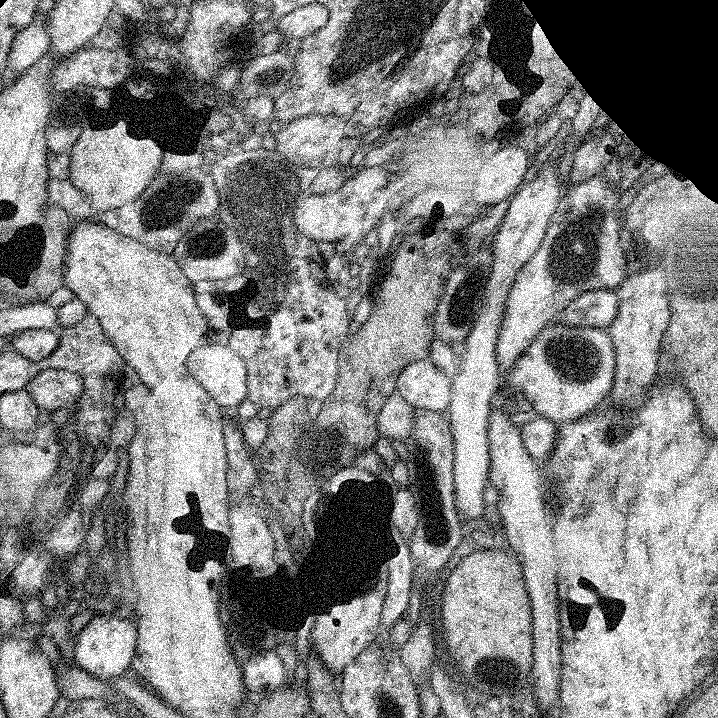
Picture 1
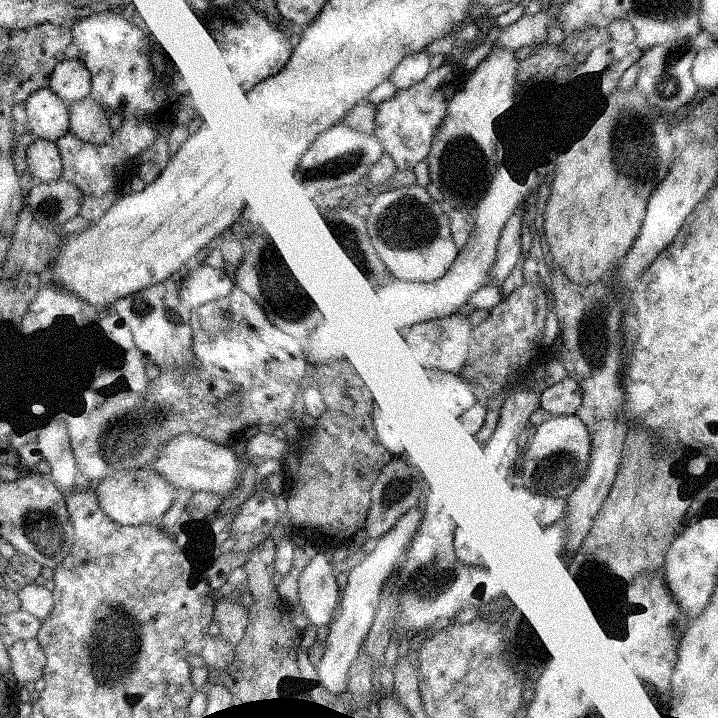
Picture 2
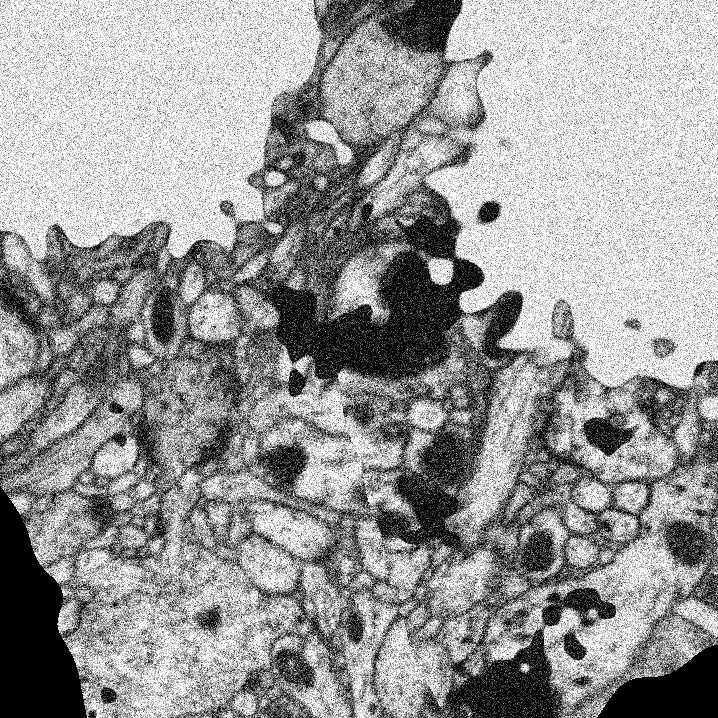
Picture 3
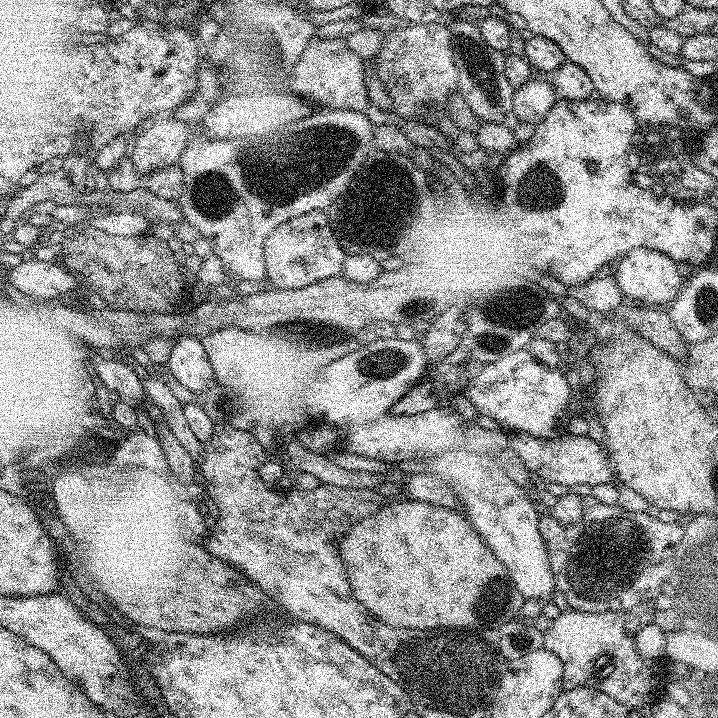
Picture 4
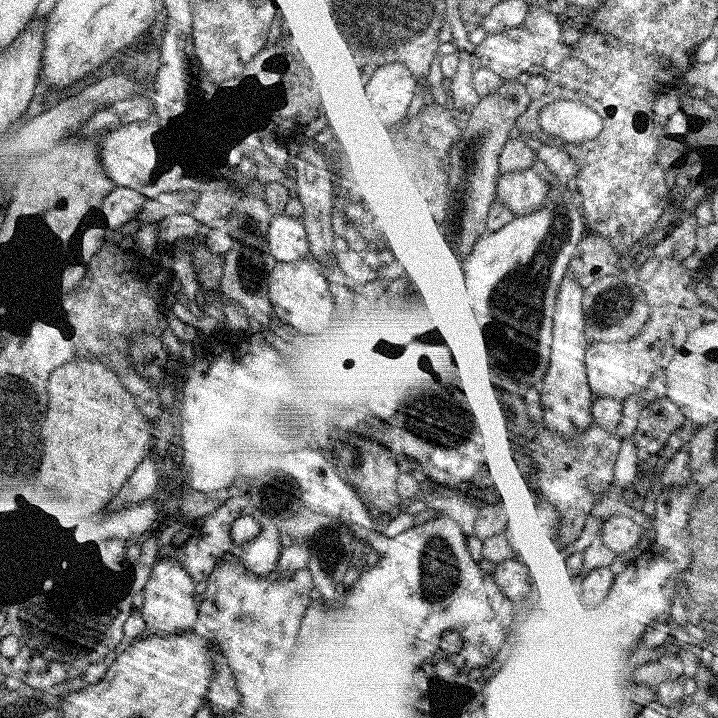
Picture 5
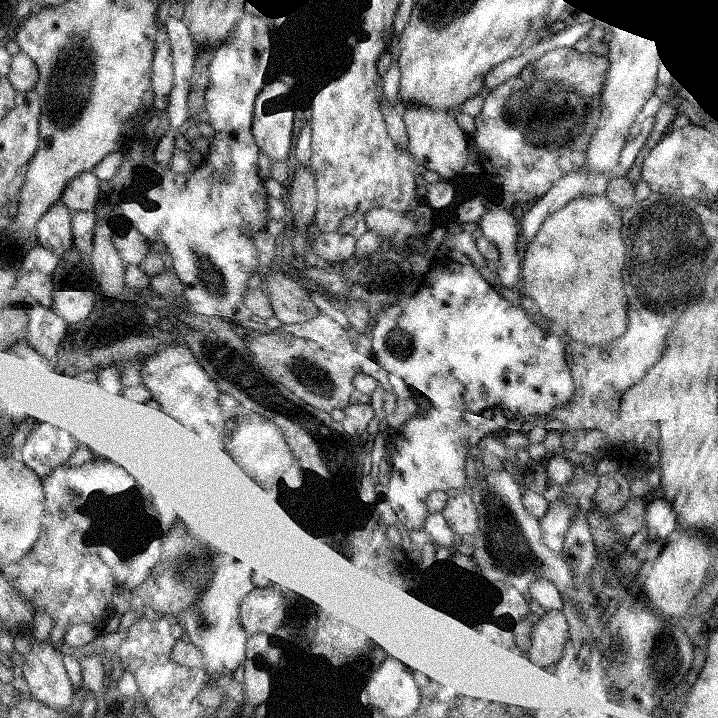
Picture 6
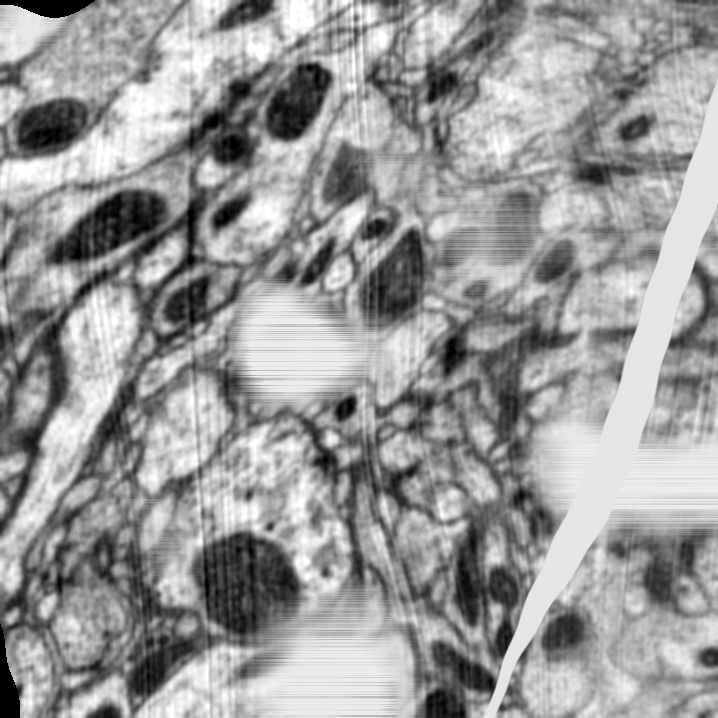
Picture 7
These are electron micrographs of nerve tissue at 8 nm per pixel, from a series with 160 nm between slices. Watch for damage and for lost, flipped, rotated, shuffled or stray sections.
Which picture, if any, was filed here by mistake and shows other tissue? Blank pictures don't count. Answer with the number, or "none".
7

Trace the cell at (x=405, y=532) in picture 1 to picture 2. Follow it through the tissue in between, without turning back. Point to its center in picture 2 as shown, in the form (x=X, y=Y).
(x=511, y=244)

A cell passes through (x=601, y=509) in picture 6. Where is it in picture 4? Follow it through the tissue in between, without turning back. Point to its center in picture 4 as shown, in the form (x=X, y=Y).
(x=161, y=395)

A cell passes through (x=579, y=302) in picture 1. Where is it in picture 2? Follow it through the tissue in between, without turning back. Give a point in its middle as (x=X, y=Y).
(x=536, y=510)

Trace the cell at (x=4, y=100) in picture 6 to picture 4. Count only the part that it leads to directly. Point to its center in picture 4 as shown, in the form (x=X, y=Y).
(x=634, y=1)

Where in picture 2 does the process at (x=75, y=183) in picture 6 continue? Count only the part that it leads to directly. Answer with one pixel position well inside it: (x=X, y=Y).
(x=72, y=82)

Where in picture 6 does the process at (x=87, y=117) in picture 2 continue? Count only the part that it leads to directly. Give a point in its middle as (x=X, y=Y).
(x=133, y=245)

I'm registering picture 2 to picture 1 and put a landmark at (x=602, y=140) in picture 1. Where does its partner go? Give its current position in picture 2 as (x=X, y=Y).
(x=366, y=697)

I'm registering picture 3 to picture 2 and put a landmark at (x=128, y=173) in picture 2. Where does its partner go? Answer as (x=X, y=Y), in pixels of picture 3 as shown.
(x=539, y=481)

